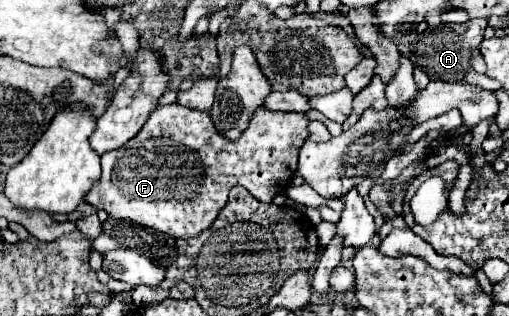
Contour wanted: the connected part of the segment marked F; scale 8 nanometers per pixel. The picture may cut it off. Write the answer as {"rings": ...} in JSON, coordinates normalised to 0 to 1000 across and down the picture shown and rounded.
{"rings":[[[405,247],[389,253],[373,285],[350,285],[350,329],[310,335],[279,399],[279,411],[259,443],[251,443],[251,456],[208,481],[200,494],[200,557],[169,614],[169,639],[196,665],[208,665],[220,690],[259,696],[342,753],[373,753],[417,715],[448,633],[452,595],[464,582],[487,595],[491,614],[511,639],[534,639],[542,614],[558,608],[582,551],[585,481],[605,430],[601,367],[585,354],[534,354],[523,342],[507,342],[491,373],[483,418],[475,418],[468,443],[444,443],[444,430],[436,430],[420,405],[413,361],[389,354],[417,342],[424,266],[424,247]]]}

